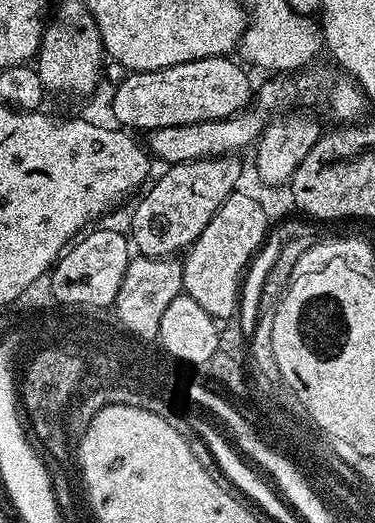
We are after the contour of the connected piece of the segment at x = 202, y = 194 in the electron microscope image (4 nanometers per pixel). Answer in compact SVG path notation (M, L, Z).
M222 155L172 164L164 171L166 172L138 203L131 219L131 227L135 230L134 246L146 258L169 257L176 254L175 251L179 247L185 249L194 243L196 237L204 231L205 225L214 217L220 205L238 188L236 185L243 173L243 167L239 160L233 158L233 155Z

